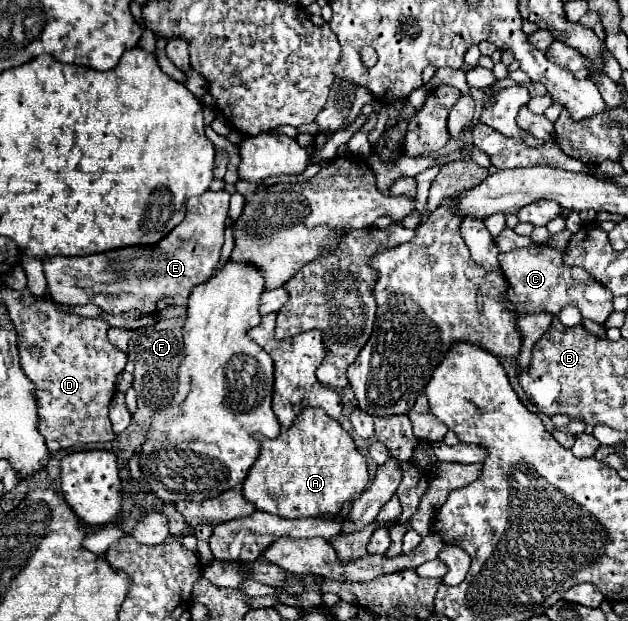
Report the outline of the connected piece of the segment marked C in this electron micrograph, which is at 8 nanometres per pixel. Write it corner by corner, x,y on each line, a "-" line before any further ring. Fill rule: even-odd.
530,245
526,249
516,249
498,255
500,269
508,281
508,301
516,305
518,313
552,313
558,315
564,305
574,305
580,309
582,317
596,323
604,323
612,313
612,293
604,289
592,275
584,269
568,267
564,263
564,253
550,245

